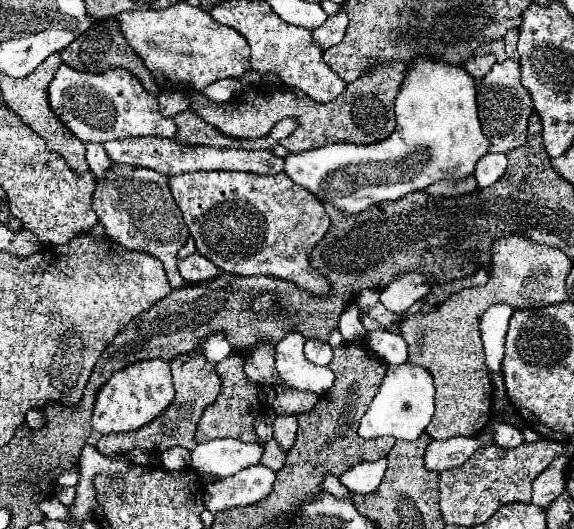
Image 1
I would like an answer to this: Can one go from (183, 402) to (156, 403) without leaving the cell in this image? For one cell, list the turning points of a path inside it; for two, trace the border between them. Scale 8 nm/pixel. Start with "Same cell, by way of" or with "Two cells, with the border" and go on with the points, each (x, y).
Two cells, with the border (103, 436), (112, 433), (135, 431), (146, 425), (146, 423), (151, 423), (152, 419), (155, 419), (164, 409), (170, 406), (174, 396), (171, 362)

